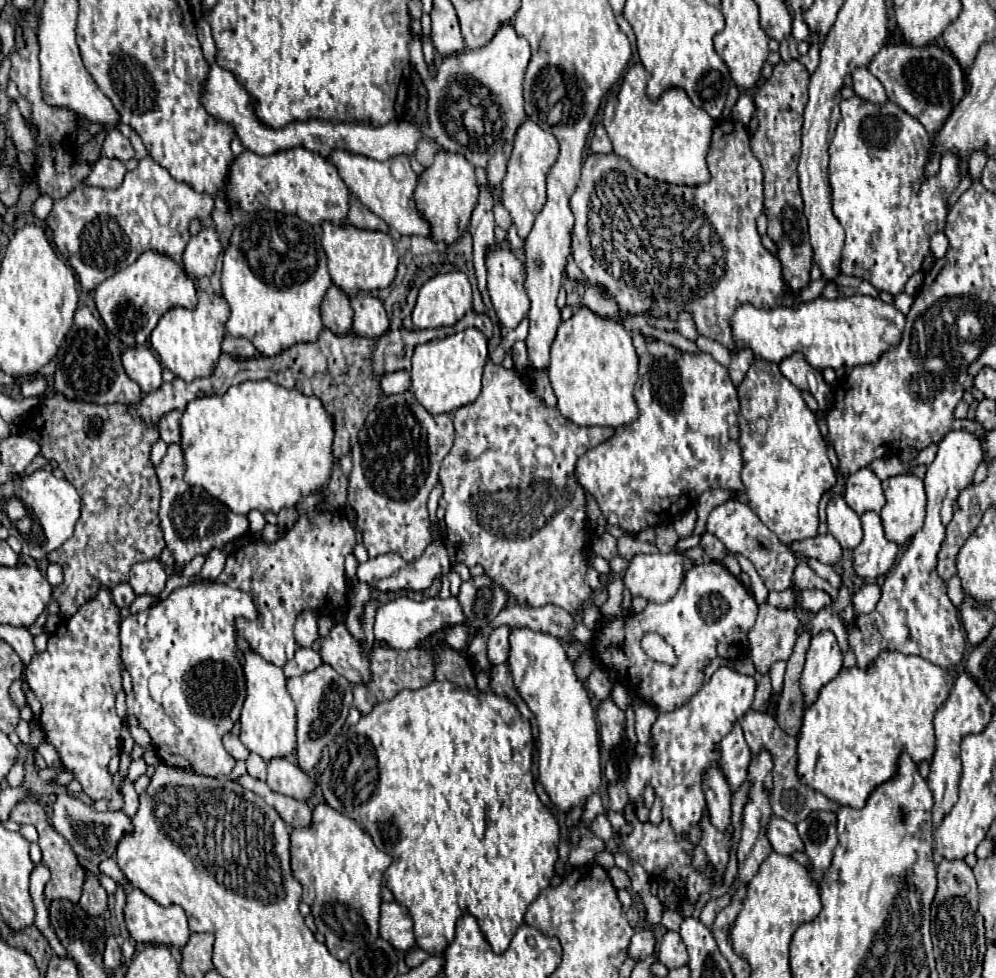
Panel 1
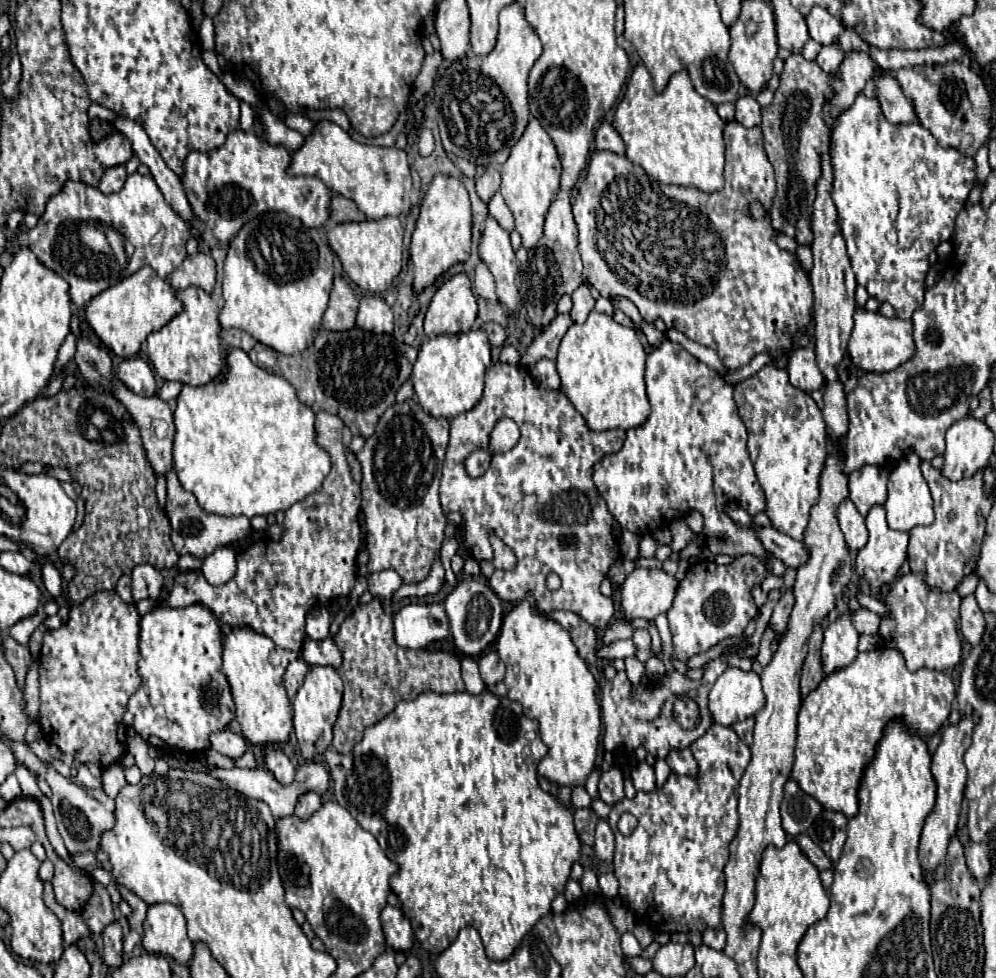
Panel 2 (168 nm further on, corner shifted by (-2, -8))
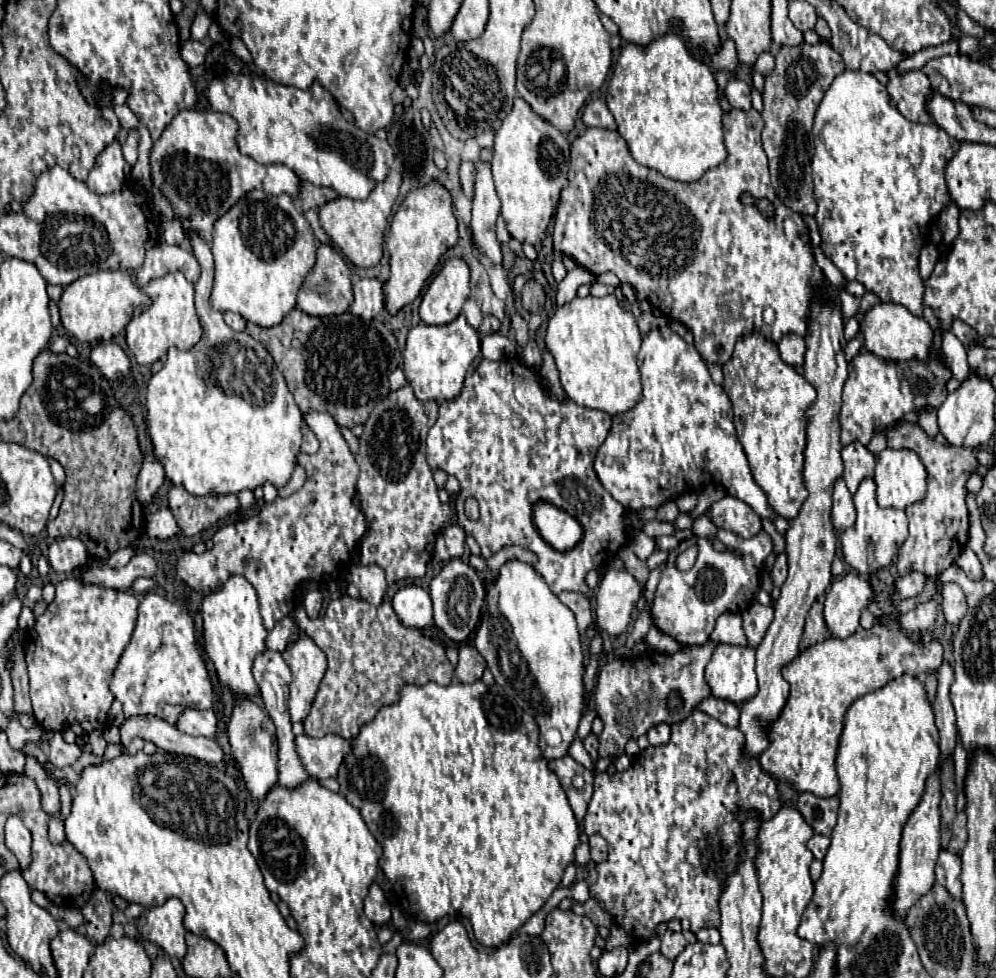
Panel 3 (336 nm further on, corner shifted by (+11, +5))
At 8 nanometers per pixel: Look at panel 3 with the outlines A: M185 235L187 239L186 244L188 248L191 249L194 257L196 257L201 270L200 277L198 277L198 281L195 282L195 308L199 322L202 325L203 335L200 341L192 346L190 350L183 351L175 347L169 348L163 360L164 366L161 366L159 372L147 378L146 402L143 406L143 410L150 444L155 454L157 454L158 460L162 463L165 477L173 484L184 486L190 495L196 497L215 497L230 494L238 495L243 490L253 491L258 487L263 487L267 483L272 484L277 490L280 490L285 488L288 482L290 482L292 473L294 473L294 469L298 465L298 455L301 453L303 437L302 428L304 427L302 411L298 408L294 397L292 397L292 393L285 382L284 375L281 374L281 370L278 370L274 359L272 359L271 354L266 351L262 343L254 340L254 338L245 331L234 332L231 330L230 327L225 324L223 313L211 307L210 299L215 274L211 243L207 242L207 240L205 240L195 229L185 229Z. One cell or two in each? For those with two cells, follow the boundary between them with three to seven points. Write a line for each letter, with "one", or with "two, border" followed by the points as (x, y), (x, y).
A: one

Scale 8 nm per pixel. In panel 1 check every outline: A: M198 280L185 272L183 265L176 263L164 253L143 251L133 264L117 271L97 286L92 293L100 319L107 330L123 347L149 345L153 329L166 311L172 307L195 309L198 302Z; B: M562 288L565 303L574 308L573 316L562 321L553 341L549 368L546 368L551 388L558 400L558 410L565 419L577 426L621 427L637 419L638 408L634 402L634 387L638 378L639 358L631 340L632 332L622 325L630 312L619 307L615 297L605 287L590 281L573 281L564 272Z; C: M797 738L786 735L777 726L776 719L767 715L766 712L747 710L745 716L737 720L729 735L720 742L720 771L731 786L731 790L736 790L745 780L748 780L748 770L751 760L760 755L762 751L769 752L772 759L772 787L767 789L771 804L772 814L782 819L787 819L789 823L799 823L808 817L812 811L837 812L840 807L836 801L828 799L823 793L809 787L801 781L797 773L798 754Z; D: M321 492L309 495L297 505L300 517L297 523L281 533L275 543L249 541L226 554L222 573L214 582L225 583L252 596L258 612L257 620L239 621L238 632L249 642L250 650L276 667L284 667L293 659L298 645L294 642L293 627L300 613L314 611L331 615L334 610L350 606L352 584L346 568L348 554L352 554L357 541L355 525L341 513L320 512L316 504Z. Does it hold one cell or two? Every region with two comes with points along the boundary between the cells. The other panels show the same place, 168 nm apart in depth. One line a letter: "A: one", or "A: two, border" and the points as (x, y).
A: one
B: two, border (575, 309), (580, 306), (586, 306), (602, 318), (621, 323)
C: two, border (740, 720), (744, 740), (752, 757)
D: one

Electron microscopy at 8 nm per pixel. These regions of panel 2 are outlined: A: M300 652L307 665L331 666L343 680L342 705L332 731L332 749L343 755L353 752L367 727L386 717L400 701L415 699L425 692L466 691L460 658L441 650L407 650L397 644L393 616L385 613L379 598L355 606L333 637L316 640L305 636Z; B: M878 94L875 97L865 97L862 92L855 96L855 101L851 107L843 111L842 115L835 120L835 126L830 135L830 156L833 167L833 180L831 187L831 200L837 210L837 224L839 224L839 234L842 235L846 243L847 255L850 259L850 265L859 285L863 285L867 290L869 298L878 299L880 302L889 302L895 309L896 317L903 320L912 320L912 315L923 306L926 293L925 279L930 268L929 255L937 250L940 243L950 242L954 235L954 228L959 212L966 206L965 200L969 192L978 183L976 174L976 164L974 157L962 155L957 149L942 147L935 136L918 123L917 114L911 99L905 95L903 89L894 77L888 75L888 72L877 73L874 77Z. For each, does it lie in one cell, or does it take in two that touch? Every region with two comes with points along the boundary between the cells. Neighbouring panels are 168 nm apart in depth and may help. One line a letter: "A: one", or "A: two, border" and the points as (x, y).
A: two, border (332, 637), (341, 656), (340, 665), (335, 669)
B: two, border (876, 95), (881, 112), (889, 121), (893, 123), (917, 122)

